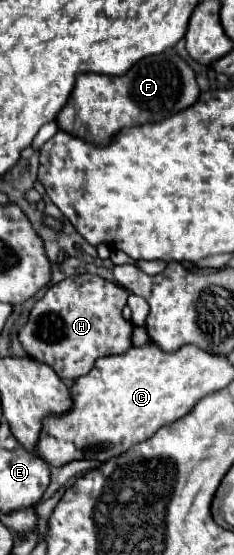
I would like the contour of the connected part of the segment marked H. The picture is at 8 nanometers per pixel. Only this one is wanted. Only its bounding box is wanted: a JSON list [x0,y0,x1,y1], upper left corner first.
[20,273,134,379]

